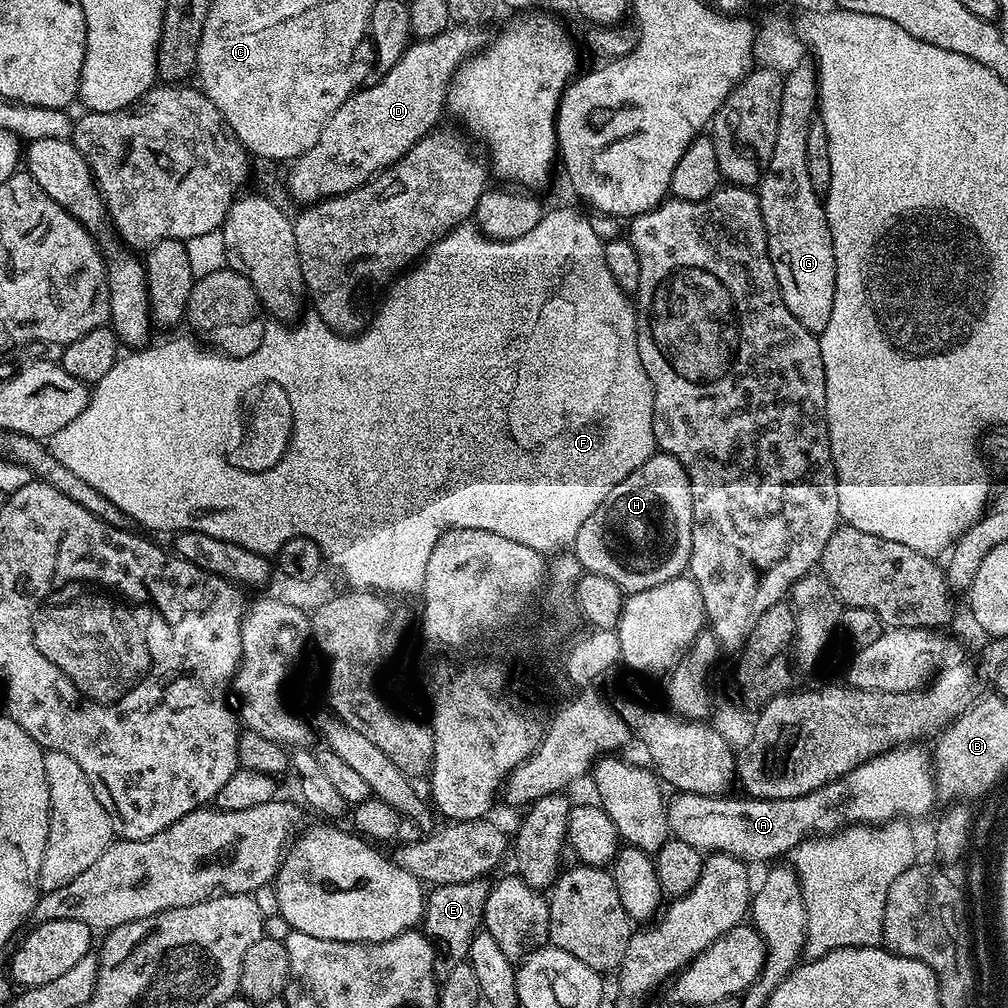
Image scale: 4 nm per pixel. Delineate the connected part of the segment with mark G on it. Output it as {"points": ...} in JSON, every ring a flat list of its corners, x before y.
{"points":[[798,62,793,68,787,69,783,81,782,100,778,110,778,134,774,138,774,150,762,169,758,195,770,262,774,266,782,298,790,314,794,314,794,318,798,318,798,322,802,322,806,330,819,334,830,320,830,310,834,310,836,267,834,242,830,238,830,226,824,213,824,205,810,182,810,174,806,174,806,134,818,108,818,73,811,63]]}

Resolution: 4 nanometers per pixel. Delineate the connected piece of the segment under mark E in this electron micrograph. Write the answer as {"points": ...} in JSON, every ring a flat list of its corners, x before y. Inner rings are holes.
{"points":[[479,878,465,884,438,884,427,893,422,931,436,951,434,974,437,978,443,978,450,974,454,966,467,961,470,942,482,926,489,887,487,879]]}

